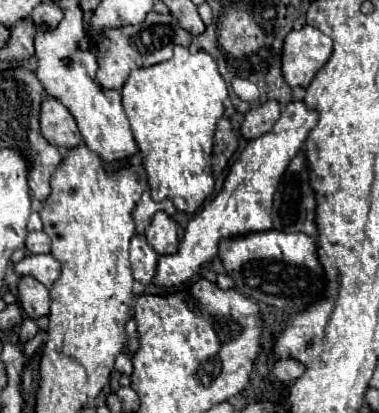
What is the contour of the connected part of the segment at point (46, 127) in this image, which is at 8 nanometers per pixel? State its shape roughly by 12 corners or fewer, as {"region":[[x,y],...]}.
{"region":[[58,99],[40,107],[40,131],[60,149],[82,141],[76,119]]}

